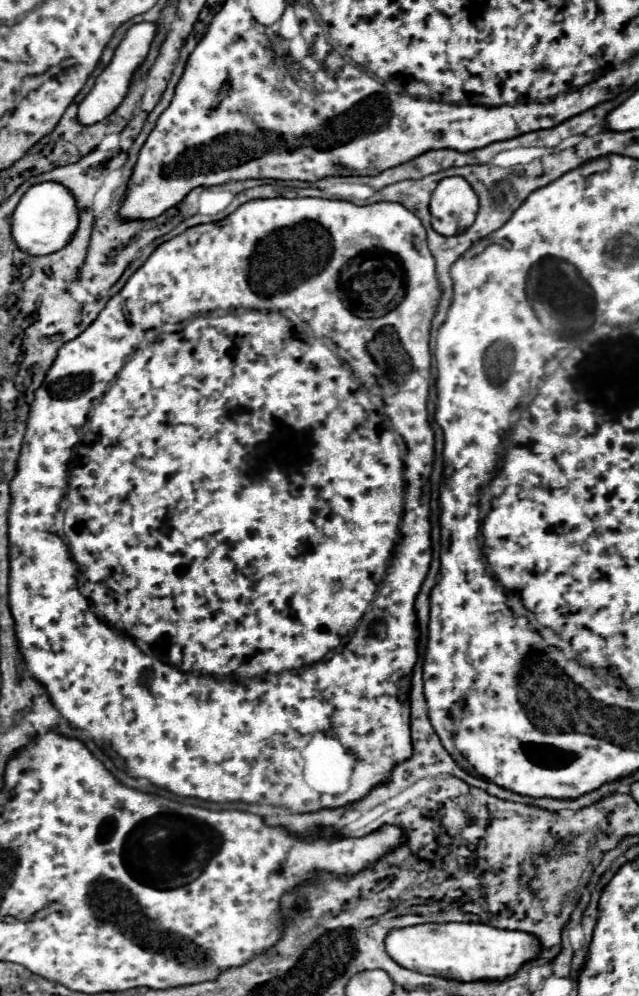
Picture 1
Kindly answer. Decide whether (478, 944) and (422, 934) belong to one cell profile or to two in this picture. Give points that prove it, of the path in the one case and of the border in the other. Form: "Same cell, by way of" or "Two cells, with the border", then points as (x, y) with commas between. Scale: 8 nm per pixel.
Same cell, by way of (450, 946)

